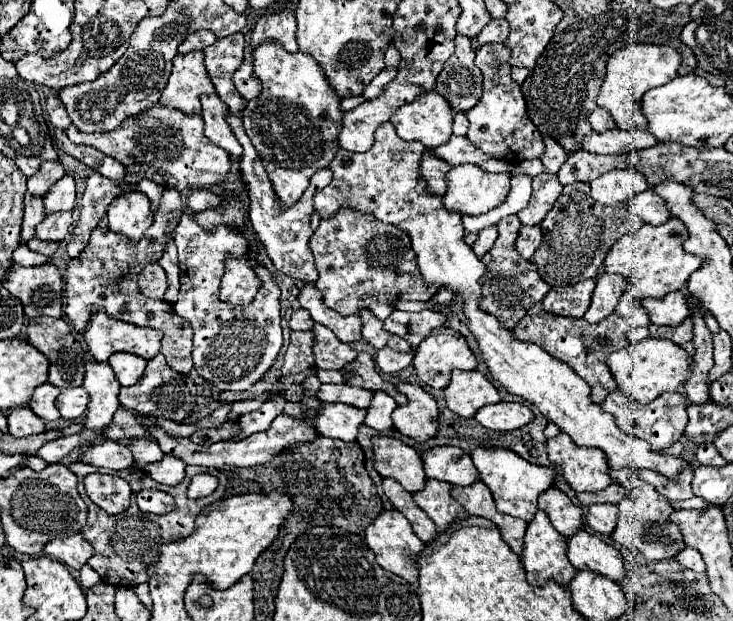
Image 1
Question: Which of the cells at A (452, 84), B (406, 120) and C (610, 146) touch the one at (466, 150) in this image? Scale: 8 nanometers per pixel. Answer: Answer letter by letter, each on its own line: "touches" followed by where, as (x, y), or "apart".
A: apart
B: touches (442, 142)
C: apart

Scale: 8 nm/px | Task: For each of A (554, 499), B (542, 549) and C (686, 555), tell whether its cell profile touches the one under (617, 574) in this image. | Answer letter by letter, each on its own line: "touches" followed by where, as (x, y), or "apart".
A: touches (575, 533)
B: touches (568, 558)
C: apart

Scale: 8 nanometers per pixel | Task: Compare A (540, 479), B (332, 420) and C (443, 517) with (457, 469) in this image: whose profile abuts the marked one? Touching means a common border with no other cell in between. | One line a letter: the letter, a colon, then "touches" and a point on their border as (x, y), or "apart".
A: touches (475, 467)
B: apart
C: touches (441, 480)

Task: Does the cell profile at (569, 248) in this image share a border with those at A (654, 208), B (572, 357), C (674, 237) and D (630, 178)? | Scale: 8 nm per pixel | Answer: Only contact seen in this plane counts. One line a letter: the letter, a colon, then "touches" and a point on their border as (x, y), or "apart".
A: touches (630, 213)
B: apart
C: touches (610, 249)
D: touches (599, 201)

